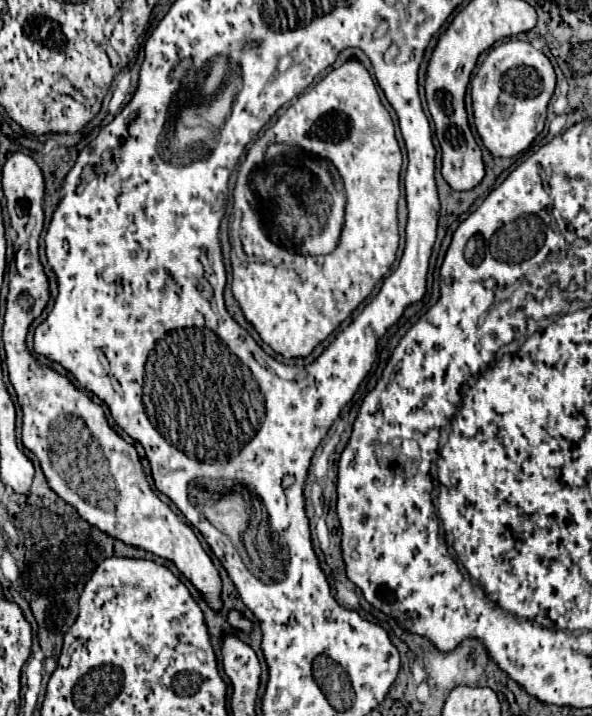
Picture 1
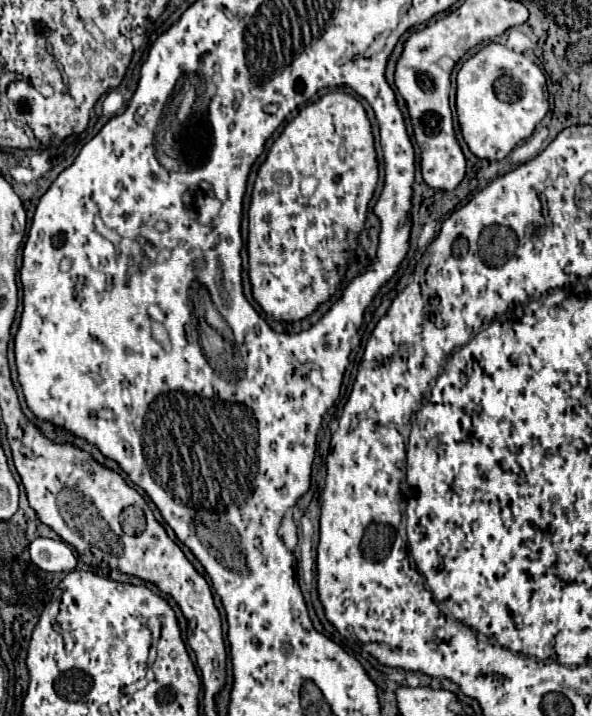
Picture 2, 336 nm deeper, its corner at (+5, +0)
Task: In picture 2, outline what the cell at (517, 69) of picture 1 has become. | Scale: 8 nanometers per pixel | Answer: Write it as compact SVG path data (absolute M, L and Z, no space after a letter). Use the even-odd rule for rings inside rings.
M490 43L482 47L460 67L456 75L456 113L468 149L480 159L504 159L520 141L532 135L534 127L548 113L549 94L546 87L546 77L542 69L534 61L526 59L522 53L514 53L500 43Z

